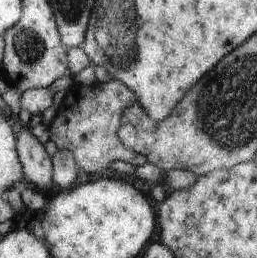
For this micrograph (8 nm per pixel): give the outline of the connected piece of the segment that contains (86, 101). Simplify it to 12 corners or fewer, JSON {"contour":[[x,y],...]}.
{"contour":[[120,80],[71,85],[47,120],[78,167],[148,162],[117,132],[136,101]]}

